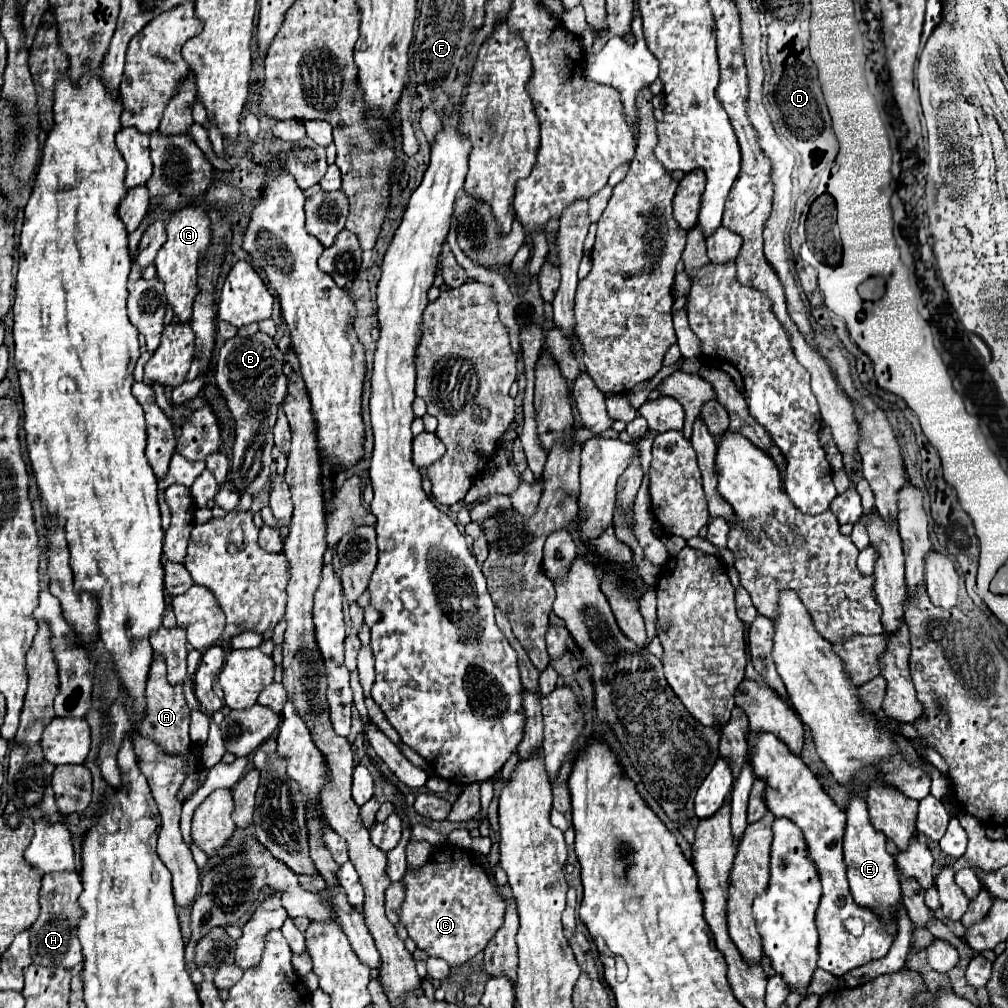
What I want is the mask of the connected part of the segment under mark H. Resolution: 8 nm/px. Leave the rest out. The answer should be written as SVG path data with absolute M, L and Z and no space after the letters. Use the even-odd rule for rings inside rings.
M58 872L42 878L40 888L40 916L30 926L30 956L32 964L46 966L46 968L74 968L82 964L80 942L76 938L76 924L78 916L82 914L76 900L82 892L78 872Z

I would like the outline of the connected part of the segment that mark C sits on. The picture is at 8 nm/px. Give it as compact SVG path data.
M452 844L440 846L438 850L434 850L430 854L430 860L426 862L426 866L422 870L406 872L402 882L406 884L406 898L400 908L400 920L406 924L408 936L428 956L442 958L450 966L464 964L466 960L476 956L480 950L484 950L488 940L502 926L502 914L506 908L504 900L498 896L494 882L484 872L484 868L474 860L474 856L470 852L466 852L462 848L456 848Z

